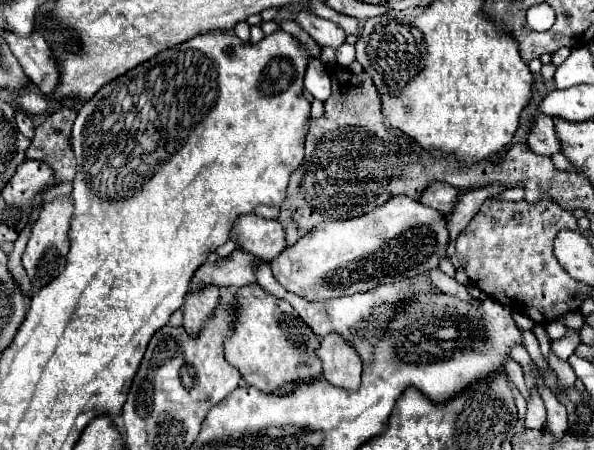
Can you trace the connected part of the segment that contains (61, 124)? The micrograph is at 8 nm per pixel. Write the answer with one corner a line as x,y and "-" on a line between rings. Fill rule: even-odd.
62,107
52,113
40,127
36,127
36,135
32,145
26,151
26,159
44,161
54,169
56,185
72,181
76,175
76,159
74,151
68,145
68,135
72,131
76,111

